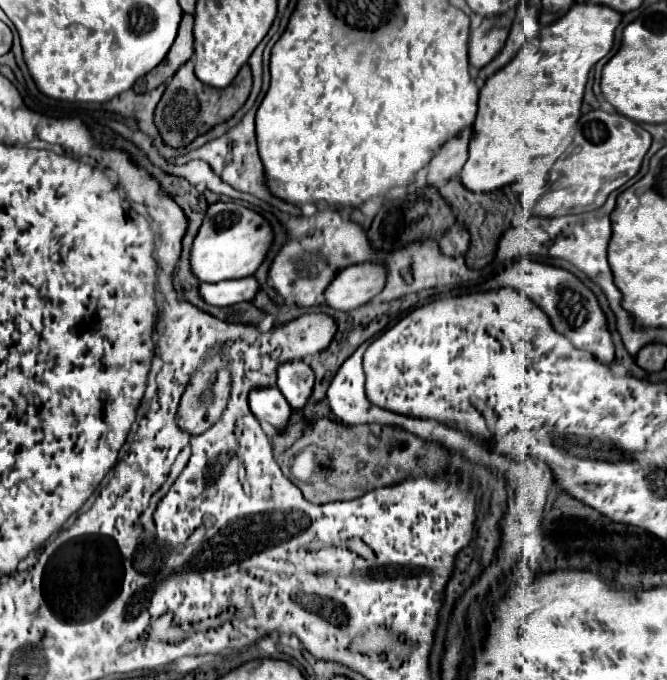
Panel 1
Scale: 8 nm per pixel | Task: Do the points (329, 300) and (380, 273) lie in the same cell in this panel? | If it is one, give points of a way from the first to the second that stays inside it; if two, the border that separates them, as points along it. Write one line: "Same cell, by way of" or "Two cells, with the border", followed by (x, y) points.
Same cell, by way of (352, 286)

